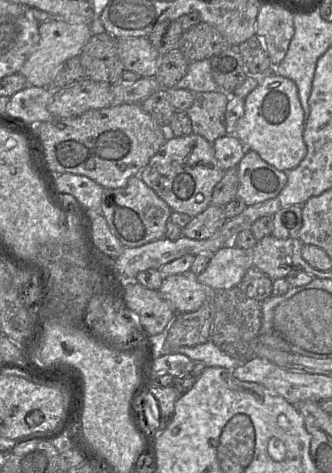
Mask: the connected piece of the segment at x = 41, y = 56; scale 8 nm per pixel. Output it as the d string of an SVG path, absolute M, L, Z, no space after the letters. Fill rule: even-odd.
M44 21L39 24L39 42L30 53L19 73L28 81L28 86L52 88L56 72L68 59L79 57L93 35L93 30L86 23L66 23L63 21Z

